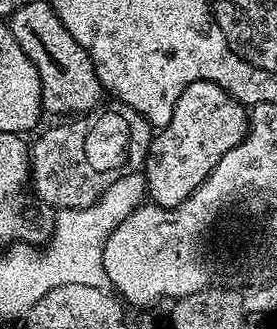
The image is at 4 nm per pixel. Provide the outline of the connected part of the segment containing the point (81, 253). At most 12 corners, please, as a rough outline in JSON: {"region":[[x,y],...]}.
{"region":[[120,177],[90,207],[59,210],[43,291],[111,286],[109,235],[147,198]]}

